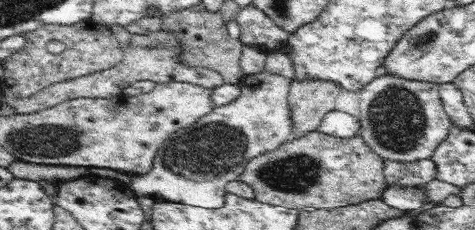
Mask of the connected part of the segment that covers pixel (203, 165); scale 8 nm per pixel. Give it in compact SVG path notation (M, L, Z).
M261 73L245 76L239 83L241 94L228 104L217 105L214 110L185 129L178 129L158 149L152 168L140 175L130 175L130 187L138 196L162 197L164 201L201 208L217 209L224 205L228 193L226 185L240 180L245 165L254 157L269 153L280 145L295 139L288 104L288 93L292 80L280 74Z

